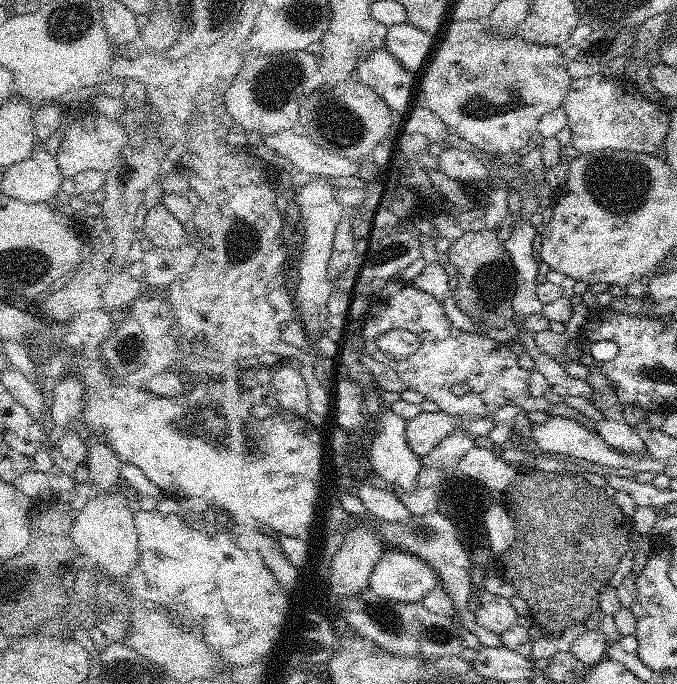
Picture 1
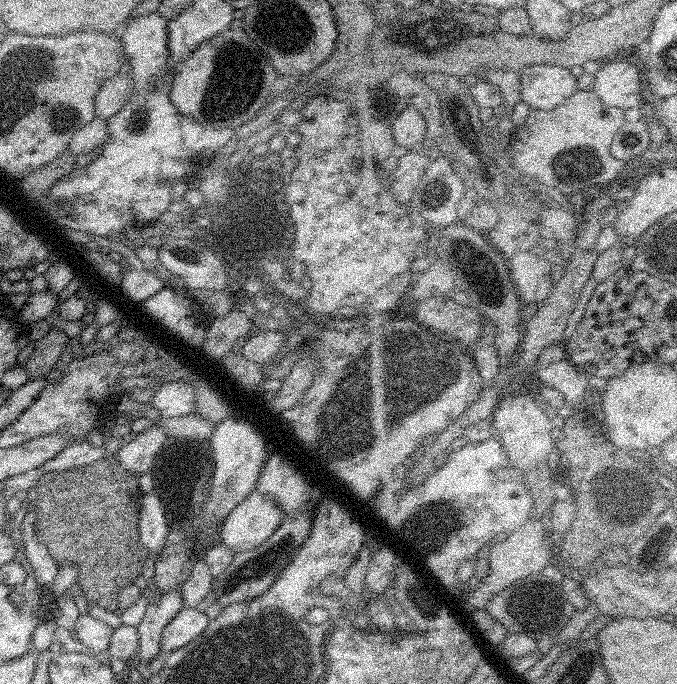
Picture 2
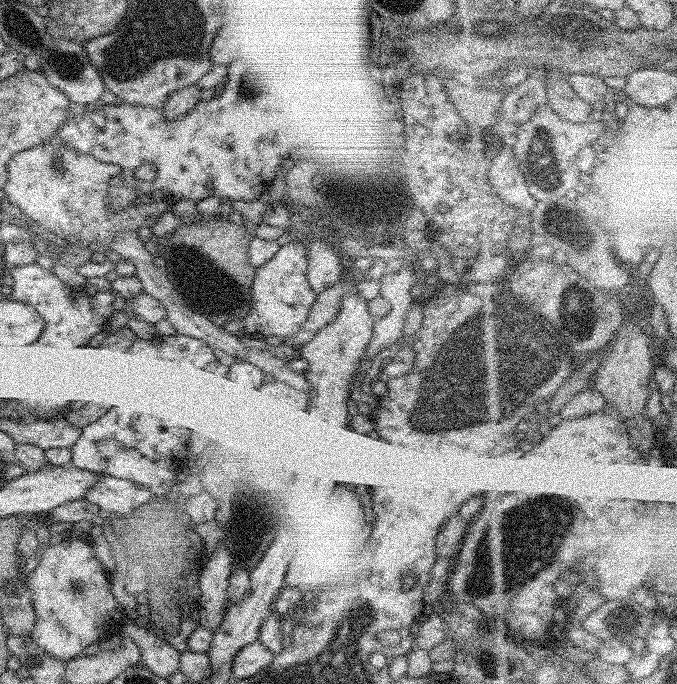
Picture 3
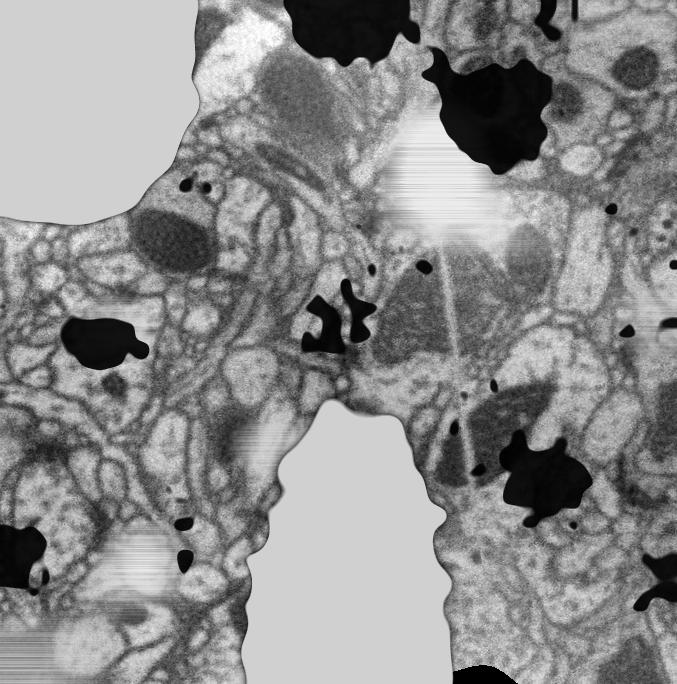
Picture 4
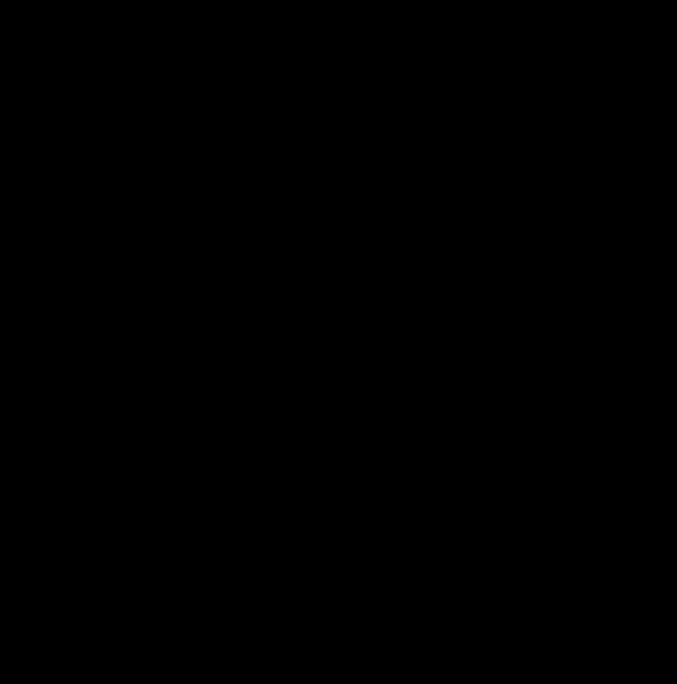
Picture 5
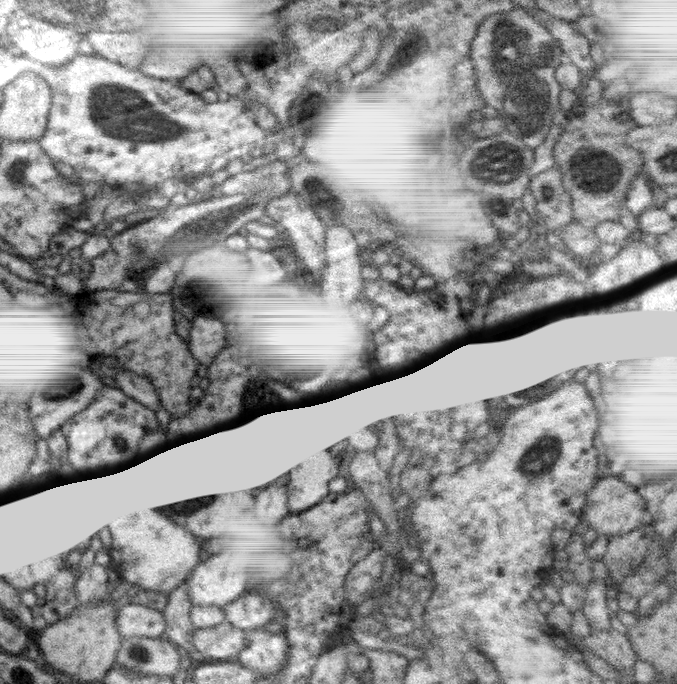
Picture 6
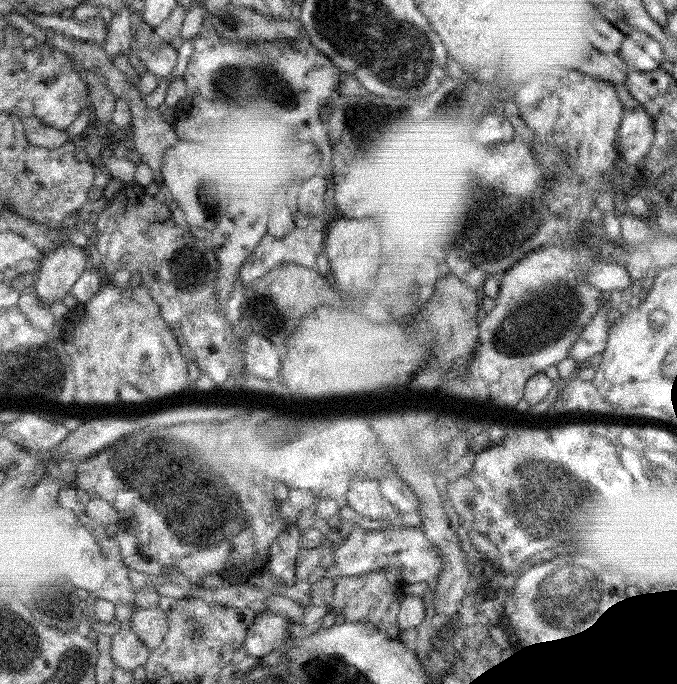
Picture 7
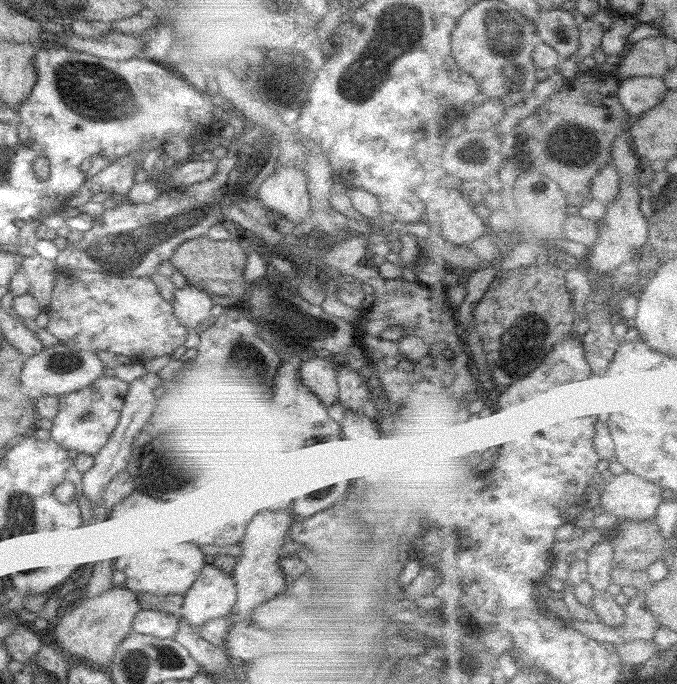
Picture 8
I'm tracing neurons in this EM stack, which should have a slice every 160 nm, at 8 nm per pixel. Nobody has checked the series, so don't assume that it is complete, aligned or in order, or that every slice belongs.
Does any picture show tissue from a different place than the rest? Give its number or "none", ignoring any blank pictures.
7

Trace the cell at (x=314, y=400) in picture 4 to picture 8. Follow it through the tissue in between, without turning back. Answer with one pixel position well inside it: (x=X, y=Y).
(x=318, y=374)

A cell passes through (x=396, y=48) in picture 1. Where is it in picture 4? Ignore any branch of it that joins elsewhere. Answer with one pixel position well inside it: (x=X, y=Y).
(x=215, y=44)

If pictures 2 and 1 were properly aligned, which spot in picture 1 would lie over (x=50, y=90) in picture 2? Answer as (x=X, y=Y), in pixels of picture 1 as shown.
(x=468, y=72)

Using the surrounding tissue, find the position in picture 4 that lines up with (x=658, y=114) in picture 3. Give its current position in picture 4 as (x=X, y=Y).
(x=597, y=29)

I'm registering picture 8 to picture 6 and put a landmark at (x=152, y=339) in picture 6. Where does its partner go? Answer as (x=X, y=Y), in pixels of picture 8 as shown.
(x=137, y=316)

